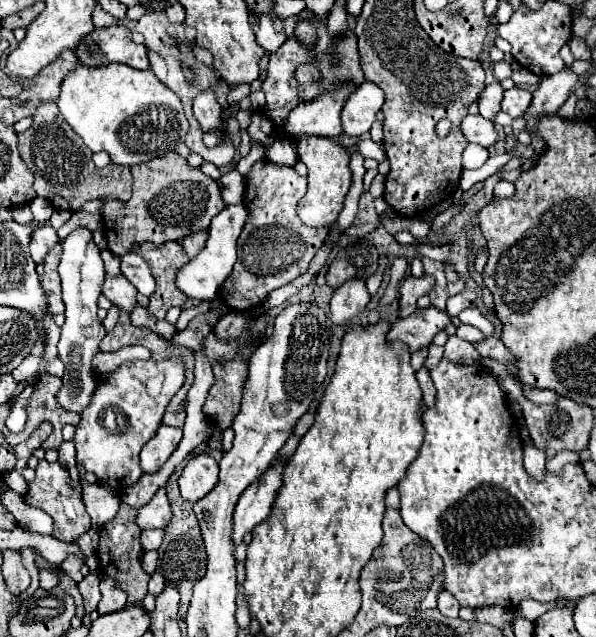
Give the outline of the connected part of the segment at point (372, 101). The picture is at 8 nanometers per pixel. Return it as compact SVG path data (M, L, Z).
M363 82L345 102L341 112L343 132L347 136L363 136L375 122L375 114L381 110L385 98L383 90L373 82Z

